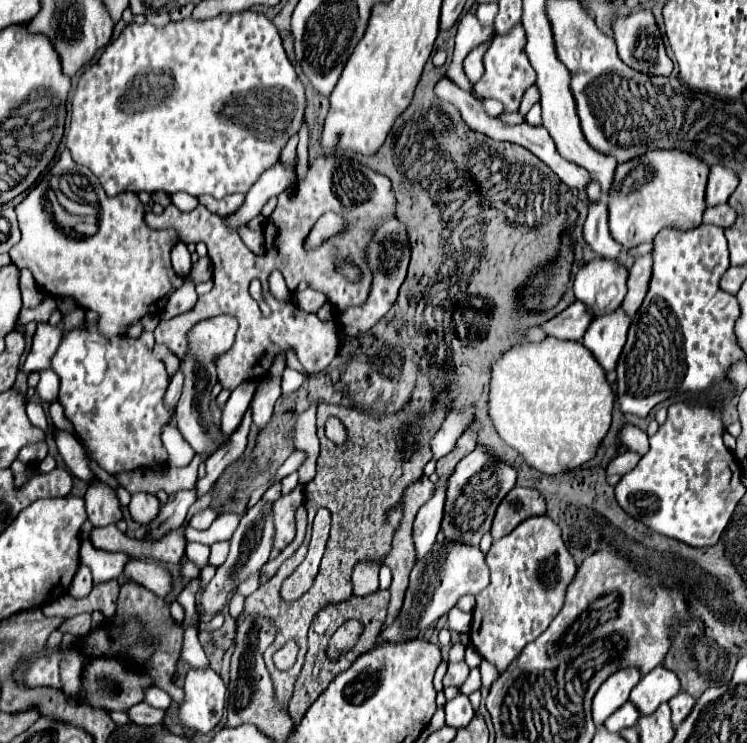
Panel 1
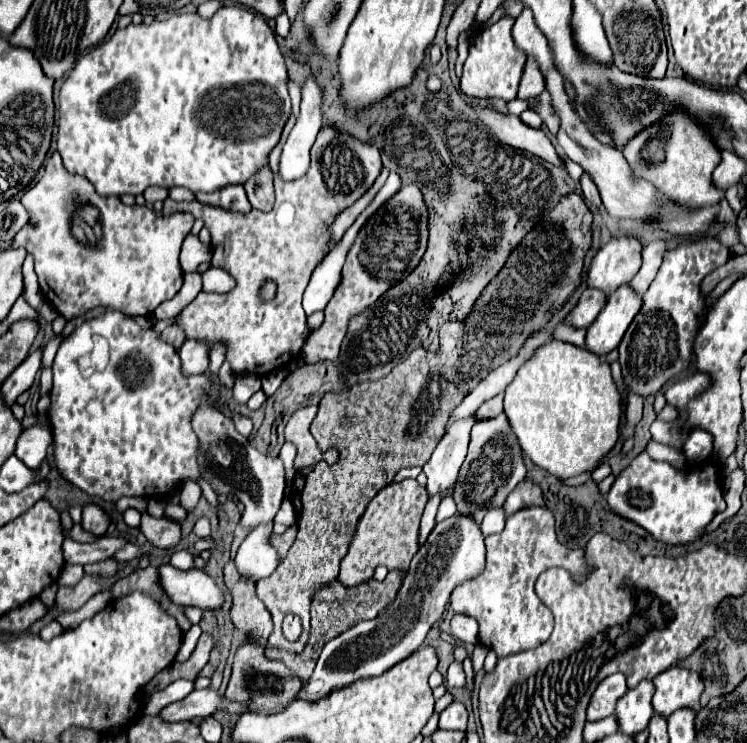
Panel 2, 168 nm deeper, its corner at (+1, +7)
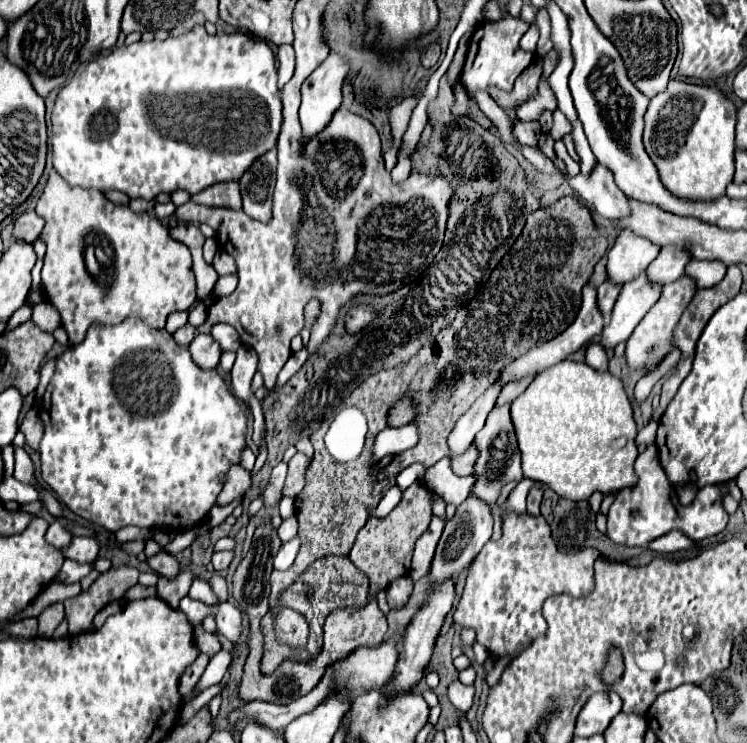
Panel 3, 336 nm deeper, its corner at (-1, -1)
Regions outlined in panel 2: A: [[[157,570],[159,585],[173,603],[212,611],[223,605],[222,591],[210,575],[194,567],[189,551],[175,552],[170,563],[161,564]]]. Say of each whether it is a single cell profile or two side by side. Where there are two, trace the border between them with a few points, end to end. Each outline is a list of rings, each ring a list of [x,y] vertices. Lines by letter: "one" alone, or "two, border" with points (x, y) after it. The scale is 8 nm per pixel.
A: two, border (170, 563), (180, 569), (186, 570), (194, 567)

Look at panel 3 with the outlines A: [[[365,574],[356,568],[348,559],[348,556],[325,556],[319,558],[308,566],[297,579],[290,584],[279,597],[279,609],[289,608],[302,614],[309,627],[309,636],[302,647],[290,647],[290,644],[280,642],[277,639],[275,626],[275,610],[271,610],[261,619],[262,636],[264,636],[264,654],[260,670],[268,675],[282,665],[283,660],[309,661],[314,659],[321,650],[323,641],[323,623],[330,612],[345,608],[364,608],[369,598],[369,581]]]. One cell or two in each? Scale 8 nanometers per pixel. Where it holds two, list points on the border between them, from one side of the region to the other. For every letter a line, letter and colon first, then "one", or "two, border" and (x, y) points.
A: one

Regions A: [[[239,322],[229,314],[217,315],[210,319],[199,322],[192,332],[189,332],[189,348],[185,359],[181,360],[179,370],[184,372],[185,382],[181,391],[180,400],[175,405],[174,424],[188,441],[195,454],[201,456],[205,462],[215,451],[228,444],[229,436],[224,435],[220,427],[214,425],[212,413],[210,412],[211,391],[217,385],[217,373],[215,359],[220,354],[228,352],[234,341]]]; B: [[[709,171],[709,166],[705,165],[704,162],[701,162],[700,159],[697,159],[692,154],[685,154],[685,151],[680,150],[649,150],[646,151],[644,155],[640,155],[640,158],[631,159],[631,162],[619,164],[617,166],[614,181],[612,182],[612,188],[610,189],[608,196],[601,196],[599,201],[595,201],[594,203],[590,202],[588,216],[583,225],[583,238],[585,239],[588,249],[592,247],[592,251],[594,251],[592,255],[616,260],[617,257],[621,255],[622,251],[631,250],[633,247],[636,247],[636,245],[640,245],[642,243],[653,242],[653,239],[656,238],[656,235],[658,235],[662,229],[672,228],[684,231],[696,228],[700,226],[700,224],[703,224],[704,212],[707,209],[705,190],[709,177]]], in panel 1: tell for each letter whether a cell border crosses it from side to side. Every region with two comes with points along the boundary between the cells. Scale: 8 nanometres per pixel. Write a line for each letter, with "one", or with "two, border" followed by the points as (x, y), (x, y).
A: one
B: two, border (607, 196), (608, 230), (623, 250)

